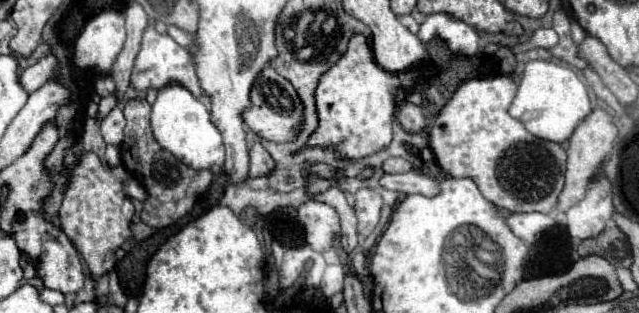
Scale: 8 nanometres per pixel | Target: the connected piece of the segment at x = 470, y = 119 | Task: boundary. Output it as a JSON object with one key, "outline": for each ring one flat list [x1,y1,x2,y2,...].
{"outline":[[500,75,500,77,492,77,492,79,470,79,470,81,464,81,464,83,456,89,456,93,452,95,452,99,440,109,436,121,434,121,432,129,430,129,430,149,432,149,432,153,434,153,434,157,436,157,438,165,440,165,440,169,442,169,446,175,452,175,452,177,472,177,472,179,476,181,478,189,482,191,482,195,484,195,488,201,492,201,496,207,508,209,510,213,520,213,520,211,550,213,550,211,556,207,558,195,560,195,560,191,562,191,562,187,564,187,566,151,564,151,558,143,550,143,550,141,544,141,544,139,538,139,538,137,530,135,530,133,524,129,524,125,522,125,520,121,516,121,514,117,508,115,508,107,510,107,510,103,512,103,514,95,516,95,516,89,518,89,516,83,514,83,510,77,502,77,502,75]]}

